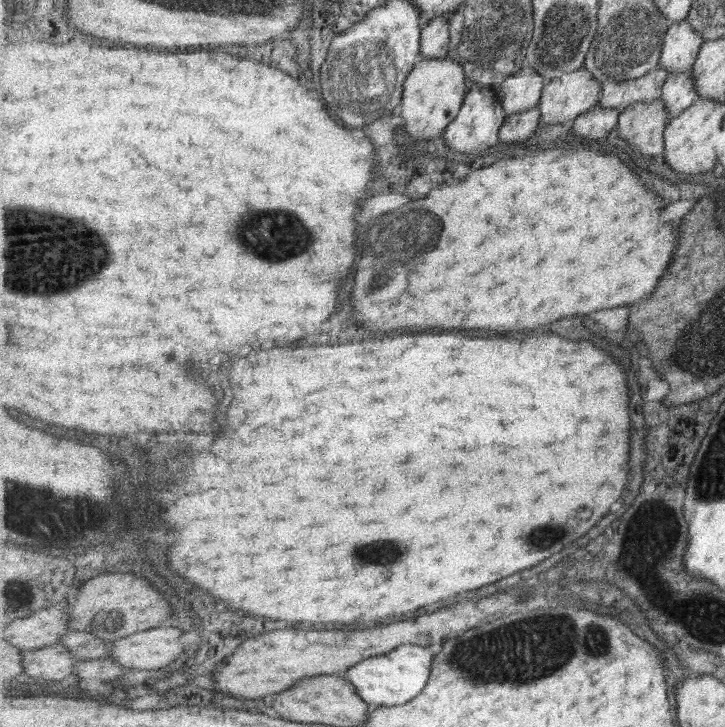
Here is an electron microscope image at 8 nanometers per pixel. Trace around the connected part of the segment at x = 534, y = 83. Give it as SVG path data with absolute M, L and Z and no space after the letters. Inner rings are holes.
M528 65L523 72L518 72L515 76L503 81L497 87L497 97L503 104L507 117L537 107L546 82L537 70L533 70Z

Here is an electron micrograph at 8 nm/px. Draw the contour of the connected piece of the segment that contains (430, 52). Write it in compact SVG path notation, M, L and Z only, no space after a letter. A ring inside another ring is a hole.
M451 14L429 21L422 32L422 58L445 59L451 49Z

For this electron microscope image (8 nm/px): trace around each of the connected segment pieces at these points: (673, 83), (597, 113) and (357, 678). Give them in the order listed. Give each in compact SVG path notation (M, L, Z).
M691 68L687 72L669 74L667 77L667 81L663 85L663 93L659 99L663 100L671 119L679 116L699 98L693 75L695 75L695 70Z
M598 105L578 116L574 120L570 132L577 138L589 138L589 140L599 140L603 143L607 134L613 128L617 128L621 112L619 108L603 108Z
M398 644L391 652L381 658L369 658L345 672L347 679L355 684L359 695L372 708L377 706L399 706L415 699L427 686L433 672L435 654L427 646L415 644Z

